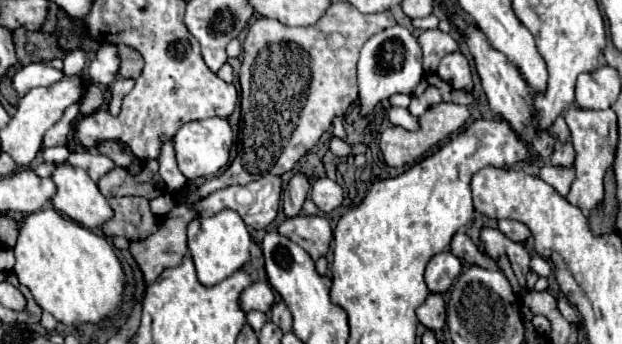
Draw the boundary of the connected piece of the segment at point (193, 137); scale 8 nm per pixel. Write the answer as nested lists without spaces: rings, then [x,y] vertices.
[[[210,117],[202,121],[190,121],[178,129],[174,135],[174,147],[176,147],[176,159],[182,175],[188,181],[194,181],[198,177],[214,177],[220,173],[220,169],[226,167],[230,159],[230,147],[232,147],[232,127],[222,117]]]

